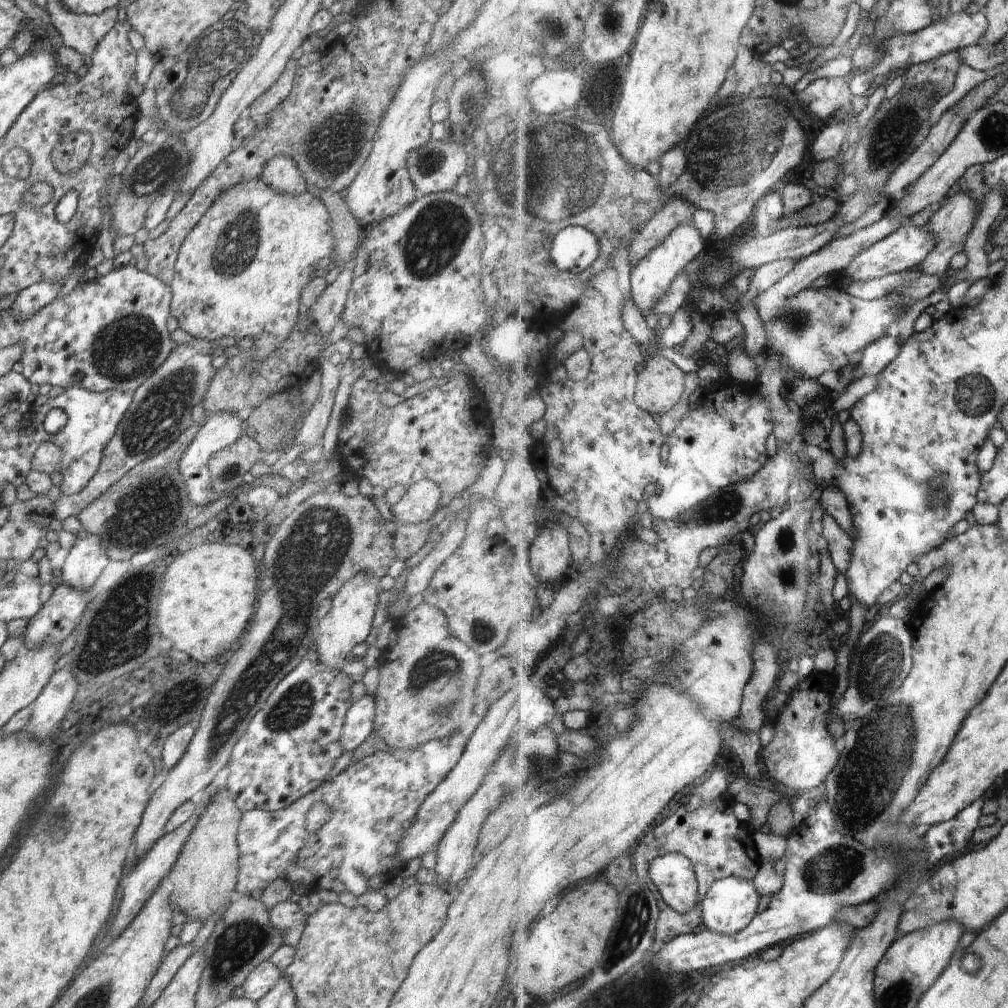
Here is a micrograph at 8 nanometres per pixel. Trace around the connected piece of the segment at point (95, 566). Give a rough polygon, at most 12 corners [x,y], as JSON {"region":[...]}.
{"region":[[99,537],[77,539],[61,568],[64,585],[88,590],[111,560]]}

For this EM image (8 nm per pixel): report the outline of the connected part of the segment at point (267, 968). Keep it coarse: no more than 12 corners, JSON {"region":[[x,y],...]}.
{"region":[[262,961],[243,982],[244,996],[265,997],[282,971]]}

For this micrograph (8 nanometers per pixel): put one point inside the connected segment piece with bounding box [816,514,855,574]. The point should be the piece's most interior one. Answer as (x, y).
(840, 544)

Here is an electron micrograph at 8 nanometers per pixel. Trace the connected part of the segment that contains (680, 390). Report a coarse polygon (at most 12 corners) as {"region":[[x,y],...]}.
{"region":[[655,356],[641,368],[637,403],[670,412],[684,396],[686,373]]}

